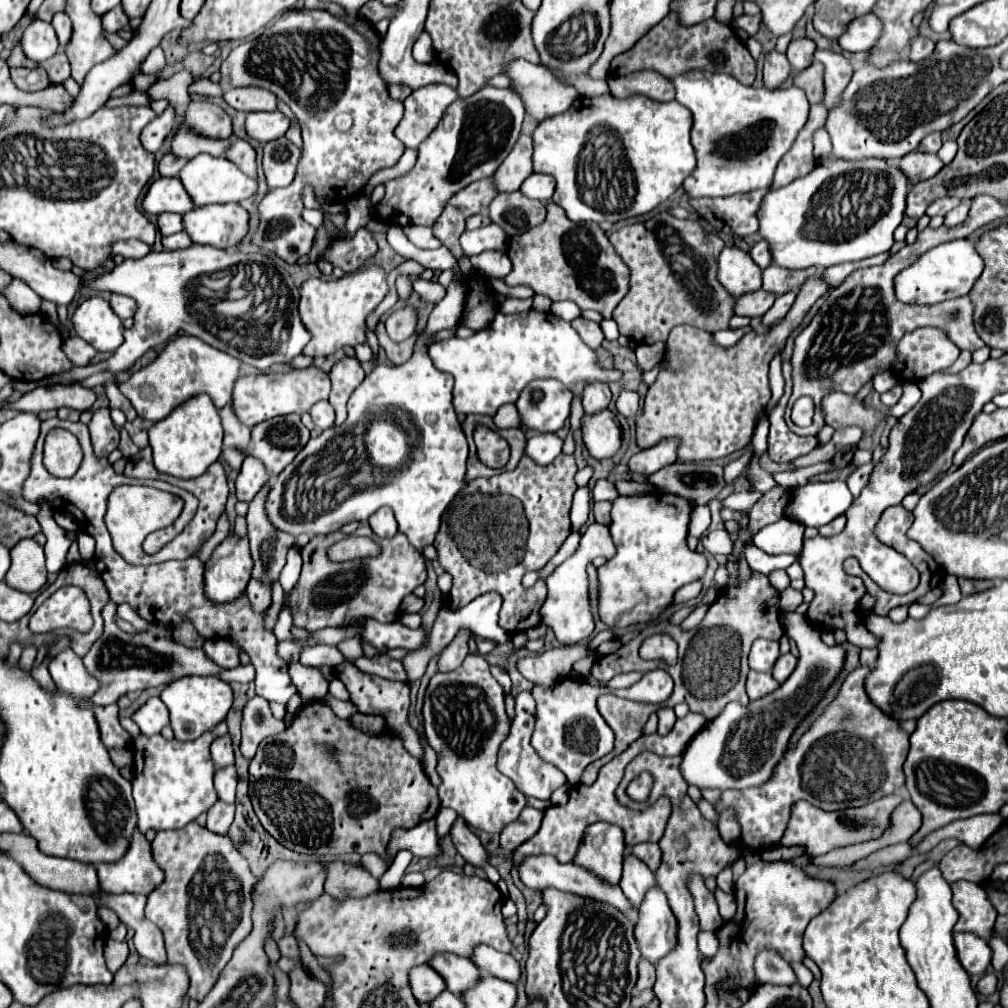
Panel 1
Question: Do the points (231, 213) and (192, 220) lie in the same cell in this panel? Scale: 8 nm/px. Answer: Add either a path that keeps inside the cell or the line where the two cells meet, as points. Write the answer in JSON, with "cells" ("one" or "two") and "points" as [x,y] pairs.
{"cells":"one","points":[[211,213]]}

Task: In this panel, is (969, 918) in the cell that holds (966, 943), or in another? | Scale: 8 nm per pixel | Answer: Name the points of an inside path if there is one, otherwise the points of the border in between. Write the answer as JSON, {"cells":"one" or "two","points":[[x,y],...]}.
{"cells":"two","points":[[953,931],[976,934],[976,936],[979,936],[980,938],[987,940]]}

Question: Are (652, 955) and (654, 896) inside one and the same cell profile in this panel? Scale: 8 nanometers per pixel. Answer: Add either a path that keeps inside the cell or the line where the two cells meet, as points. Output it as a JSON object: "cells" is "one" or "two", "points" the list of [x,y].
{"cells":"one","points":[[648,951]]}

